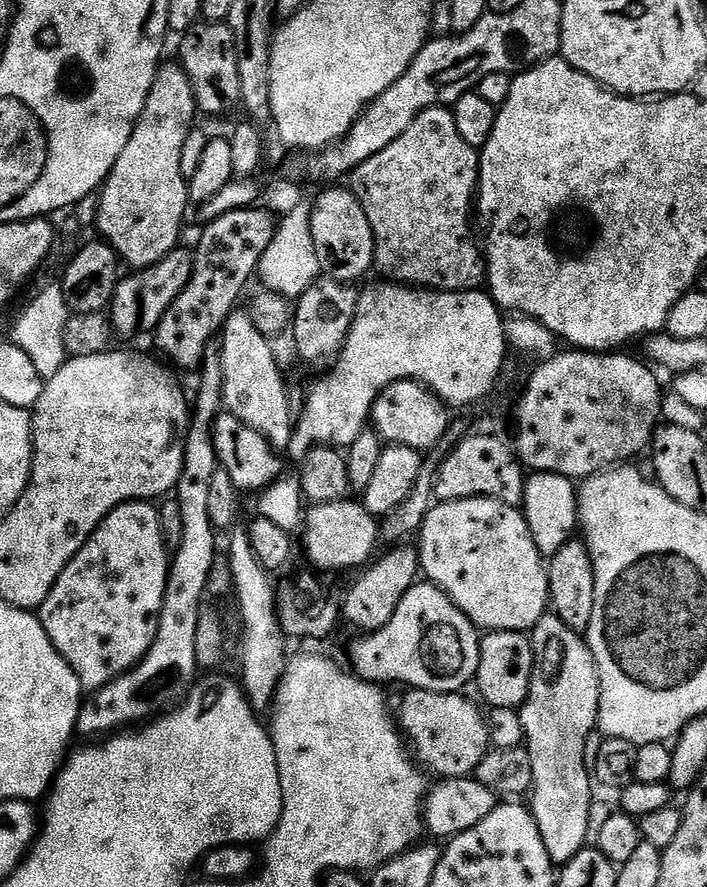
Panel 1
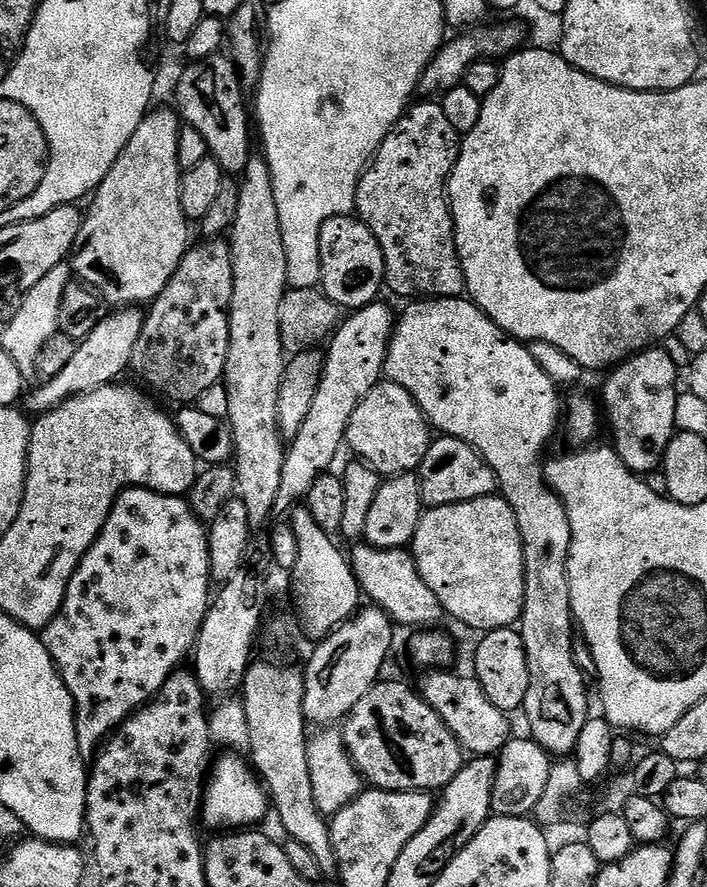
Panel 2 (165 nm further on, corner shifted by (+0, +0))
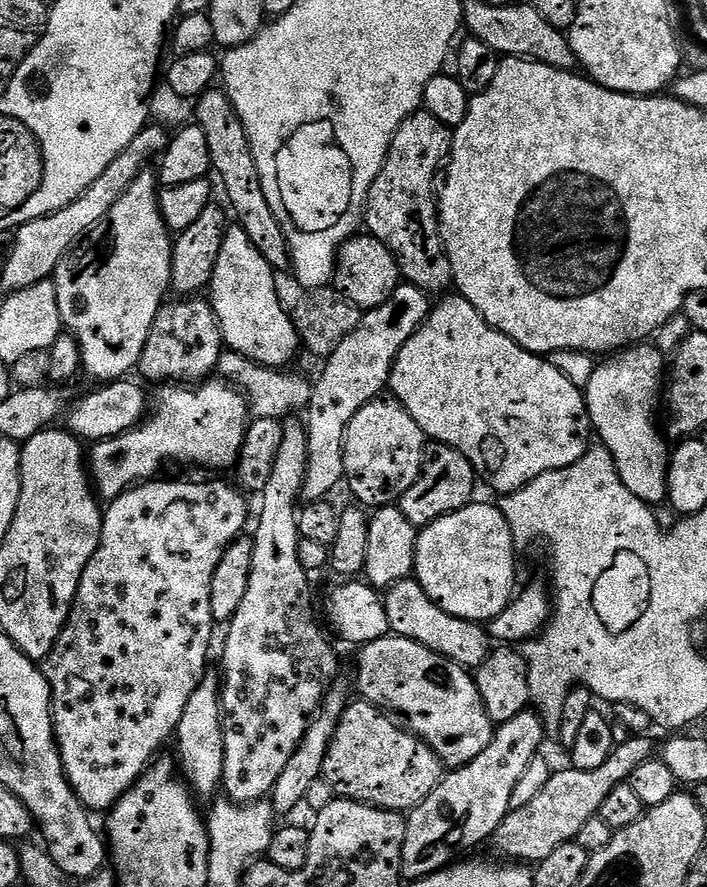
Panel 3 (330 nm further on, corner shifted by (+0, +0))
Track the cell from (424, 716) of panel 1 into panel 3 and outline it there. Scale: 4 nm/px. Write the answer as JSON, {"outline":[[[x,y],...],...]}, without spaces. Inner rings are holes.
{"outline":[[[363,698],[357,701],[349,703],[340,717],[326,754],[323,779],[337,797],[403,814],[417,808],[444,779],[445,765],[427,742],[397,723],[383,708]]]}

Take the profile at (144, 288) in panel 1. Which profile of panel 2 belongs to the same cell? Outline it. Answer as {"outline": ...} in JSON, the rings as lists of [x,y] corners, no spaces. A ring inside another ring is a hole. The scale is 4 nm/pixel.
{"outline":[[[139,307],[116,308],[109,314],[101,315],[98,326],[90,330],[90,334],[79,341],[74,350],[74,358],[66,362],[62,374],[56,374],[54,378],[43,381],[39,386],[27,393],[27,411],[29,413],[43,414],[51,408],[56,408],[62,402],[66,402],[71,396],[81,396],[87,392],[93,392],[99,388],[105,388],[108,384],[115,384],[121,379],[125,371],[129,371],[134,354],[134,346],[138,342],[138,334],[142,334],[145,313]]]}

